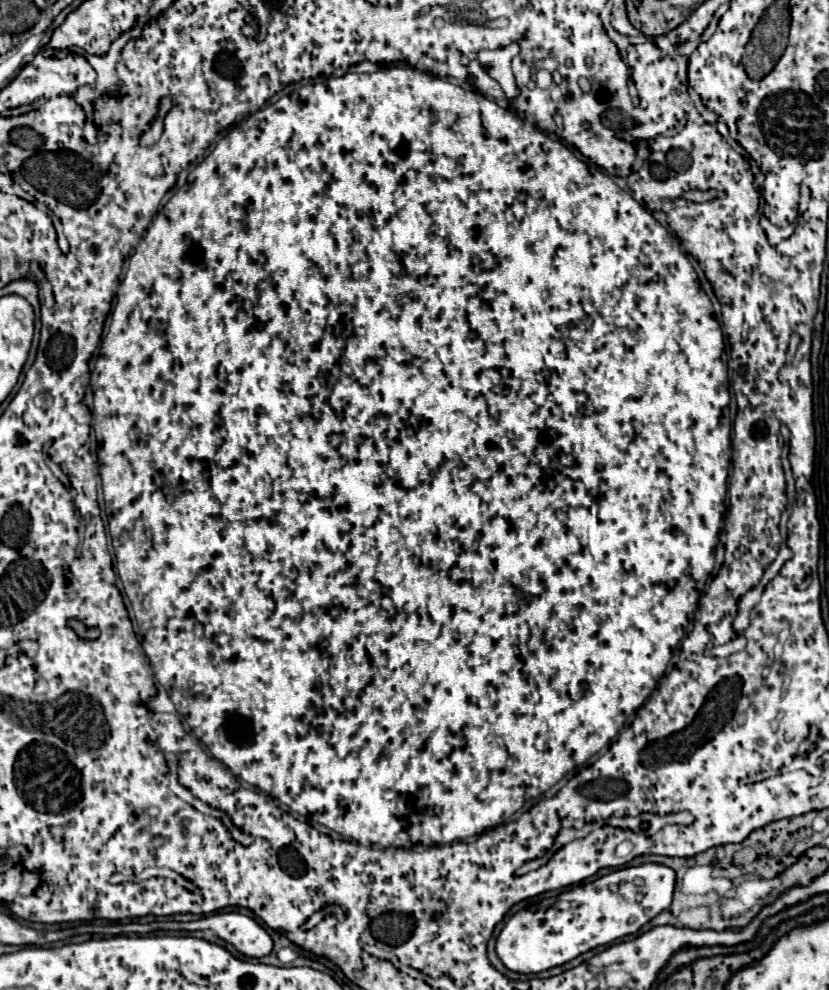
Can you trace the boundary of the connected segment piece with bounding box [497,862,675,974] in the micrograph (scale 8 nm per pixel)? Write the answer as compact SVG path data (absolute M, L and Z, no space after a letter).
M647 862L615 870L563 892L561 902L573 904L567 910L519 910L513 914L497 938L497 956L509 970L519 974L537 974L561 966L595 946L635 934L643 924L671 906L673 888L675 872L663 864Z

